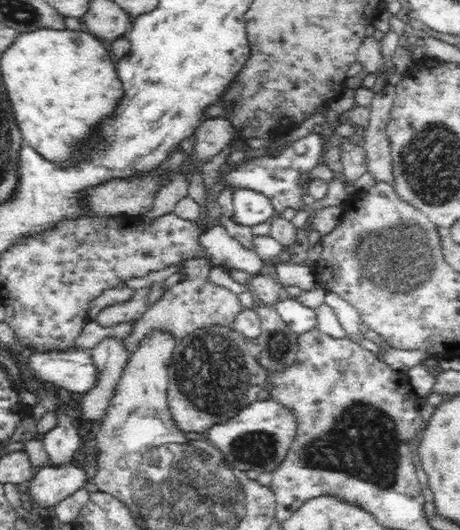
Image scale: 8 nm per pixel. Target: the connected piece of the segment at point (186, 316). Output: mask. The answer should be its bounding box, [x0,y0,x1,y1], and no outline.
[122,258,243,353]

